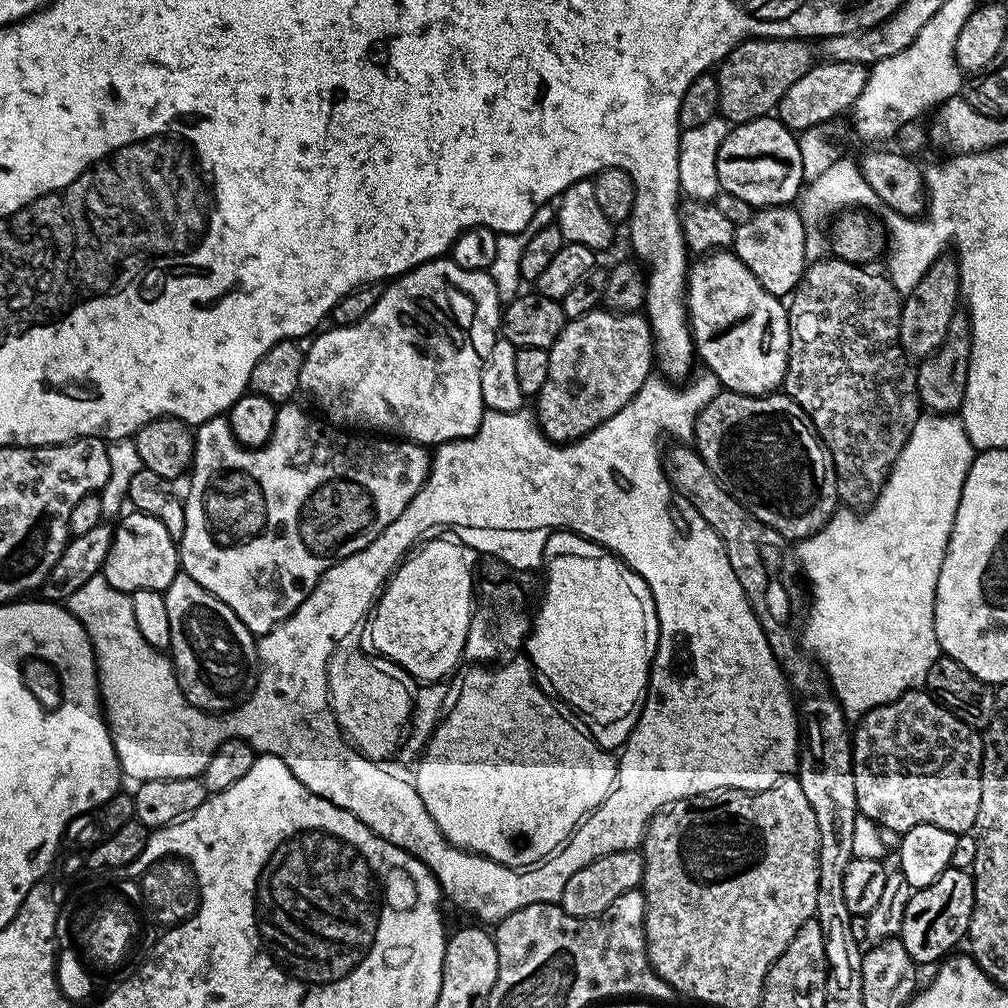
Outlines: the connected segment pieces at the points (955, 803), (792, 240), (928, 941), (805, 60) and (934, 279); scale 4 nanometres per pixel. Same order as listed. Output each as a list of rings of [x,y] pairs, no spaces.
[[[909,690],[904,692],[897,700],[892,700],[888,704],[883,704],[877,708],[872,708],[869,712],[859,717],[857,726],[850,736],[852,745],[852,767],[850,769],[850,779],[854,782],[854,794],[856,795],[855,811],[865,820],[875,820],[881,829],[903,834],[909,832],[914,826],[919,824],[929,824],[938,826],[942,830],[950,830],[957,834],[968,834],[976,827],[978,810],[980,809],[980,799],[982,798],[982,782],[980,781],[980,763],[984,757],[984,742],[981,733],[977,729],[966,726],[950,710],[941,706],[940,701],[935,696],[924,690]]]
[[[777,206],[762,208],[751,213],[736,226],[736,237],[731,251],[737,258],[762,282],[762,286],[770,294],[781,298],[788,298],[800,287],[804,279],[804,270],[809,263],[808,236],[809,229],[805,228],[804,220],[799,211],[792,206]]]
[[[949,866],[942,874],[938,874],[938,878],[934,878],[934,882],[930,882],[930,886],[913,891],[910,902],[906,902],[906,914],[902,914],[902,926],[898,938],[902,942],[902,946],[906,946],[906,954],[910,954],[910,958],[918,966],[932,963],[935,965],[937,962],[943,961],[955,949],[952,947],[959,940],[961,943],[967,937],[970,918],[974,910],[975,889],[976,882],[972,879],[971,871]]]
[[[753,38],[733,48],[714,72],[720,99],[719,115],[735,126],[775,113],[782,94],[813,66],[814,48],[808,44],[811,43],[804,38]]]
[[[955,255],[939,256],[930,270],[926,270],[922,282],[918,282],[918,286],[903,297],[900,305],[900,345],[909,357],[932,356],[938,350],[942,338],[946,338],[950,318],[958,315],[956,303],[961,303],[961,300],[960,265],[956,263]]]

